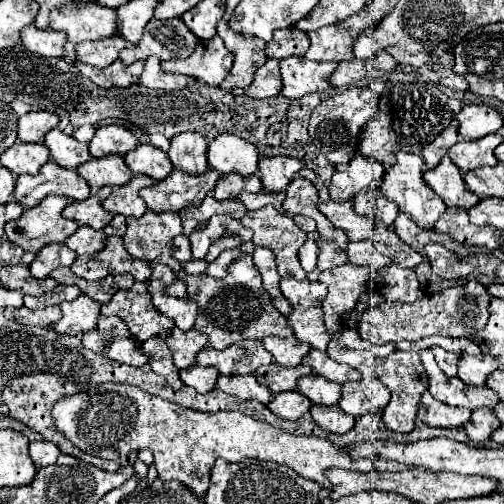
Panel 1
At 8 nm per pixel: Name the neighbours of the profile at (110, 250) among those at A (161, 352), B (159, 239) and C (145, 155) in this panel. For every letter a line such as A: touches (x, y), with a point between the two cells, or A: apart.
A: apart
B: touches (130, 254)
C: apart

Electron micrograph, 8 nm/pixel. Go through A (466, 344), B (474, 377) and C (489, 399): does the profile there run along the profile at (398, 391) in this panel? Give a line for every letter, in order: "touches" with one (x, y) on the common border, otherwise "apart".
A: touches (407, 351)
B: apart
C: touches (424, 369)

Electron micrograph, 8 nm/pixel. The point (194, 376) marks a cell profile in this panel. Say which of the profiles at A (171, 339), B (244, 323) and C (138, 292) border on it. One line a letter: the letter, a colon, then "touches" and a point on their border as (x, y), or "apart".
A: touches (187, 366)
B: apart
C: apart

